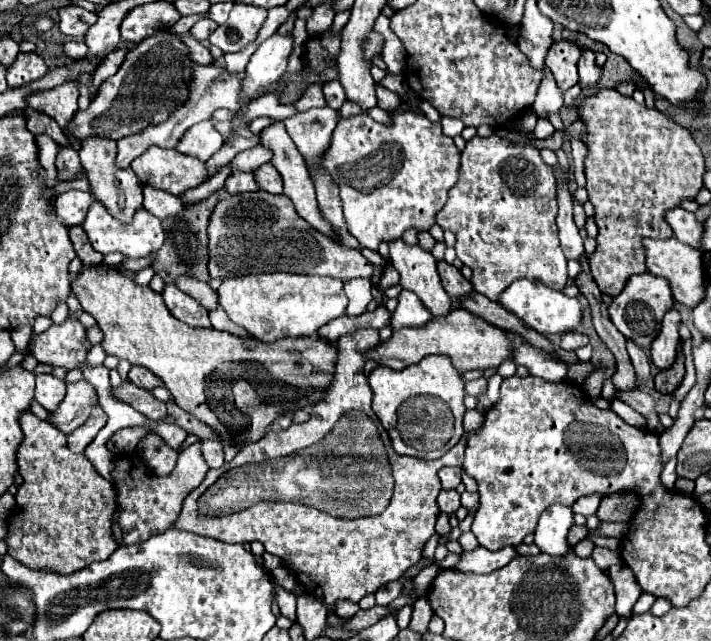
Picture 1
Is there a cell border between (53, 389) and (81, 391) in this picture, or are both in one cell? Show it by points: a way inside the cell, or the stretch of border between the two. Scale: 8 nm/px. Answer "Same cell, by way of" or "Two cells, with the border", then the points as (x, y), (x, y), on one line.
Two cells, with the border (50, 413), (54, 412), (54, 410), (58, 408), (58, 406), (62, 403), (62, 400), (64, 400), (64, 398), (66, 397), (67, 385)

